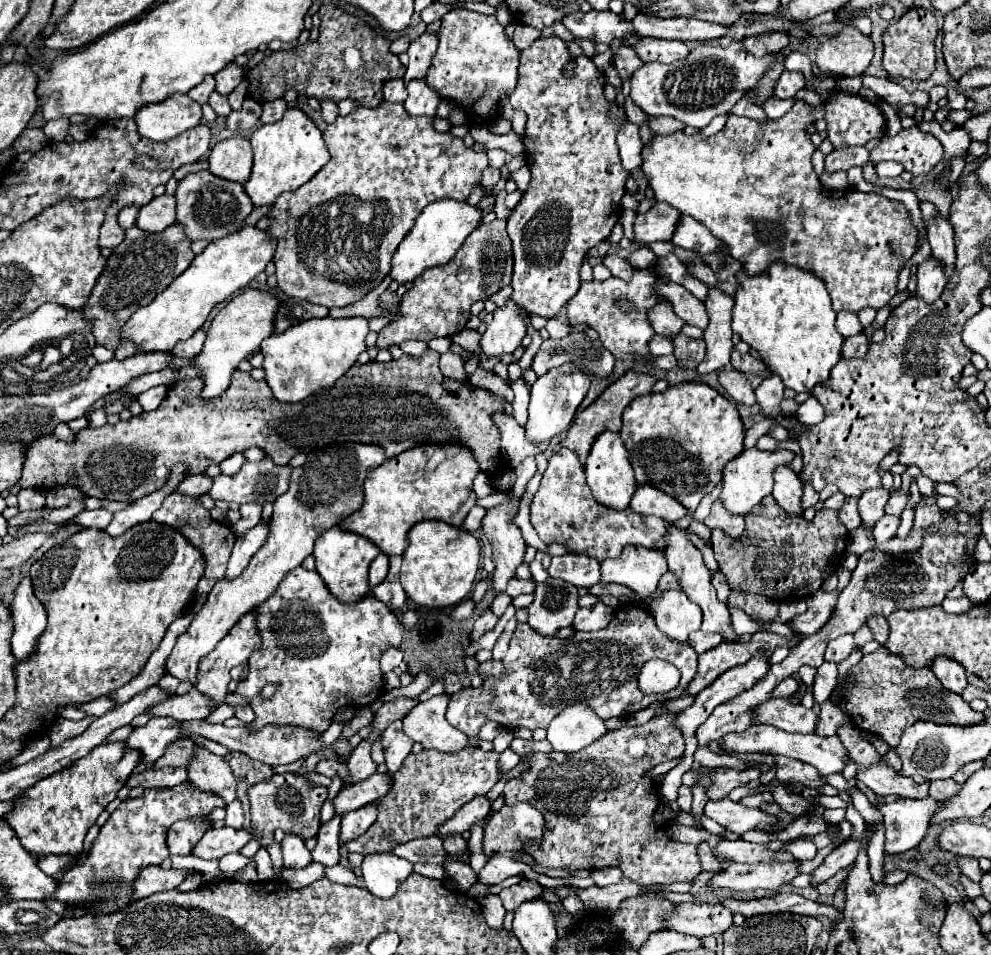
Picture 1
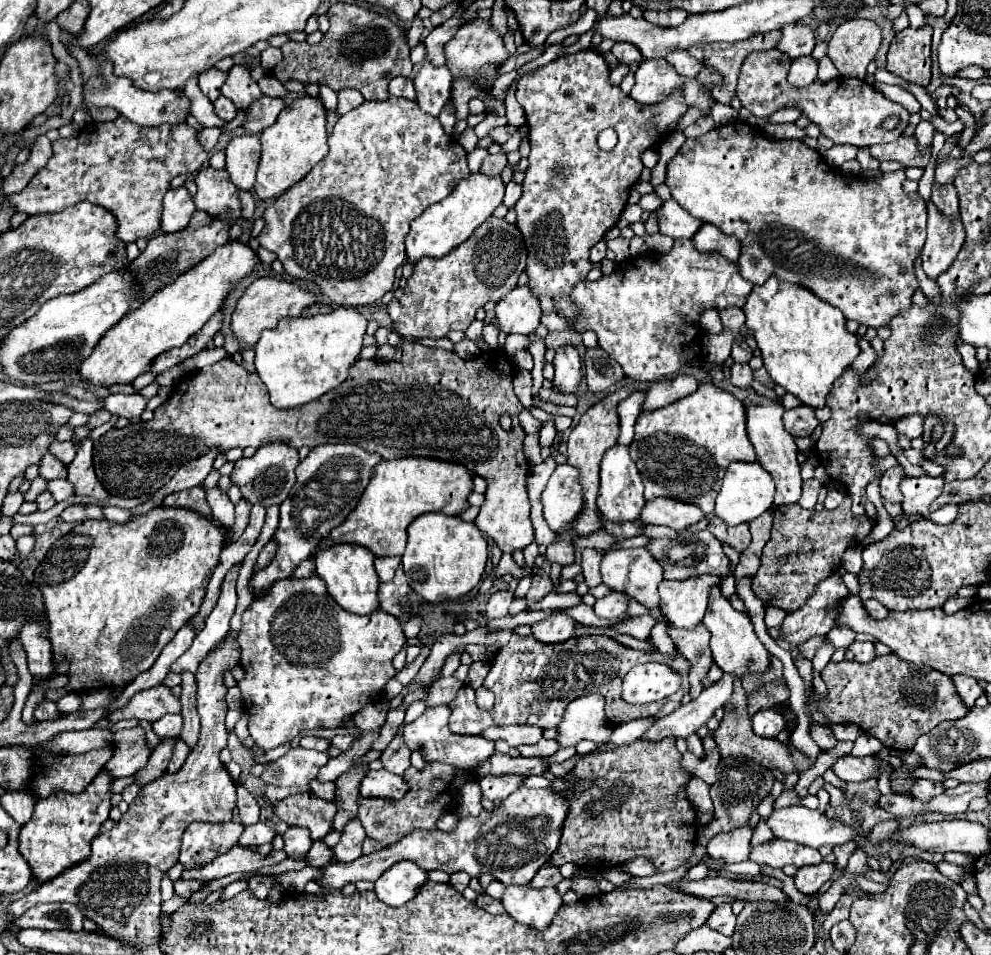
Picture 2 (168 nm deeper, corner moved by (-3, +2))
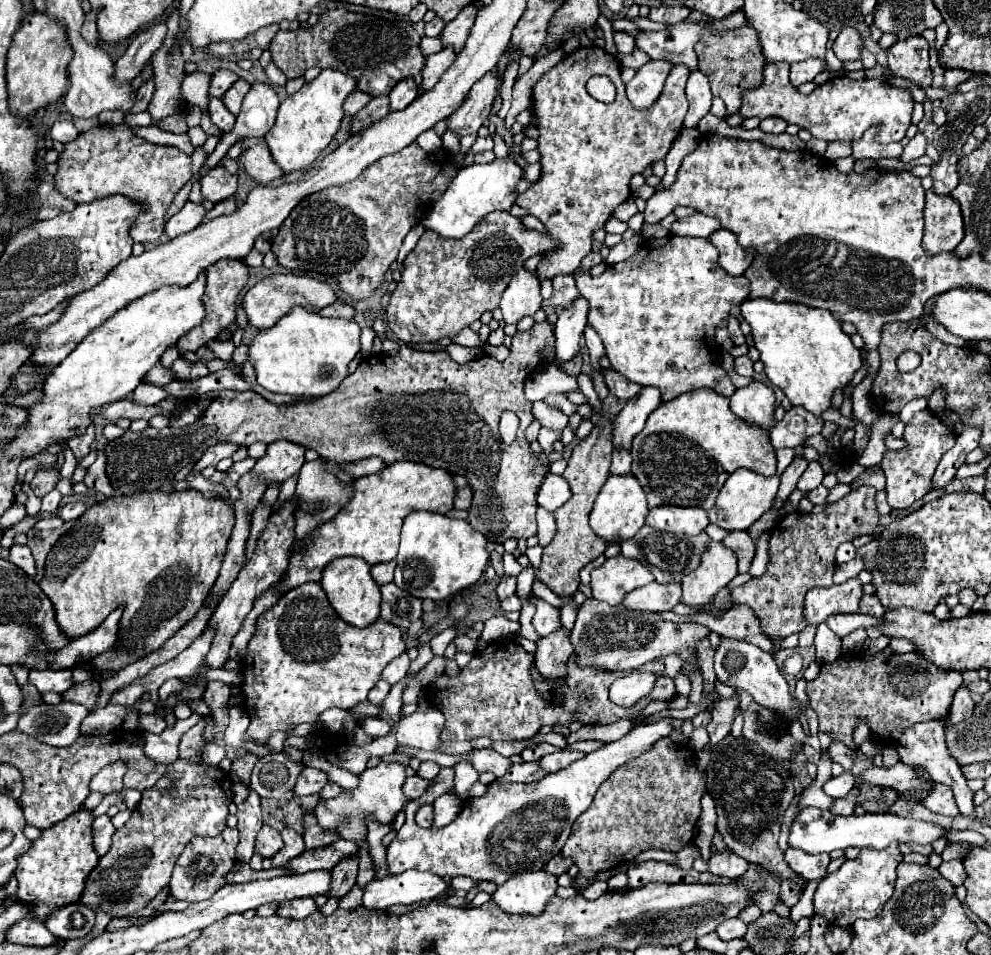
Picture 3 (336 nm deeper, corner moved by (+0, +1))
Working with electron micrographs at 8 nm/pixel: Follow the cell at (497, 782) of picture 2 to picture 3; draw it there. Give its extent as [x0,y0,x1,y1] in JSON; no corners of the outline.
[499,762,547,782]

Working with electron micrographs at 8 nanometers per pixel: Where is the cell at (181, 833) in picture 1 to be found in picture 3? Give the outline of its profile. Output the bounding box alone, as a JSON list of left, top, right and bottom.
[169,828,239,902]

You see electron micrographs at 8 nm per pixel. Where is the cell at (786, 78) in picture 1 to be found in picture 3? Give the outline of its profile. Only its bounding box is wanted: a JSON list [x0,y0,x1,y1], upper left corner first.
[791,58,827,86]

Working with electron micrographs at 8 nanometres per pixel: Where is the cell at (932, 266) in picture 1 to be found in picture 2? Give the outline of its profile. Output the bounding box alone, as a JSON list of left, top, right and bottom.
[922,203,964,279]

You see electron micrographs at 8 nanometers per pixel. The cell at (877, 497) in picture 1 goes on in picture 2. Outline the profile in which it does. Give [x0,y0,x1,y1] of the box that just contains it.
[880,467,906,501]

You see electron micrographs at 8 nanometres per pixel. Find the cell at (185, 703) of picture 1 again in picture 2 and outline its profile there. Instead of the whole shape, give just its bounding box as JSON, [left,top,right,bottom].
[110,685,182,723]

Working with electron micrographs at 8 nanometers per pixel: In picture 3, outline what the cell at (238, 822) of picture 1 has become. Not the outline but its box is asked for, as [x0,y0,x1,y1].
[235,790,263,862]

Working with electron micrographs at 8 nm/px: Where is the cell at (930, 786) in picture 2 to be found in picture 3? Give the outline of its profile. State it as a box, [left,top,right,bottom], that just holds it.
[925,782,959,816]

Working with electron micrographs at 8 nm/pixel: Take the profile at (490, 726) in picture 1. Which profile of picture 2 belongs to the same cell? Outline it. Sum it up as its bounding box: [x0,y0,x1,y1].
[404,705,494,769]

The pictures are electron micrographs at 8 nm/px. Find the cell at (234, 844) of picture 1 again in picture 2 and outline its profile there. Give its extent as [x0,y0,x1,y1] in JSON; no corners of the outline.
[238,823,274,847]

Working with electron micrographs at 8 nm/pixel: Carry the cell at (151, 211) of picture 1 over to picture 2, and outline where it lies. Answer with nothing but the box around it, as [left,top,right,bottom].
[160,187,194,233]

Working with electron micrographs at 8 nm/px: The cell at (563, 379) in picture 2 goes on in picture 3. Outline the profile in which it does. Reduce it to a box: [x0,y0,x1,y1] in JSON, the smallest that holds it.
[555,296,589,364]

